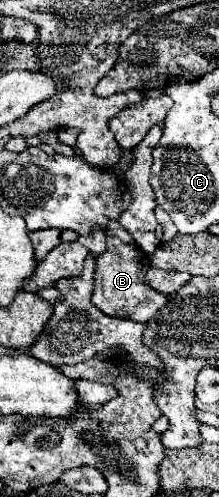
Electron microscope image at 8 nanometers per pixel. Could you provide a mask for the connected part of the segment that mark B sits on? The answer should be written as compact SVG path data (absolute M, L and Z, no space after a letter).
M107 236L107 250L95 260L95 288L91 302L107 316L131 318L133 322L149 322L157 310L161 310L171 296L161 294L145 284L149 270L149 256L133 244L121 242L117 236Z

